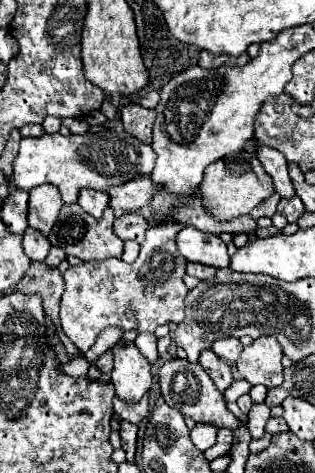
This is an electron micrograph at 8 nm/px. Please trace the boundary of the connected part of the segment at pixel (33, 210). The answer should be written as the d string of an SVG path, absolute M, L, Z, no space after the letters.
M41 184L29 190L29 226L49 236L63 206L61 192L53 184Z

